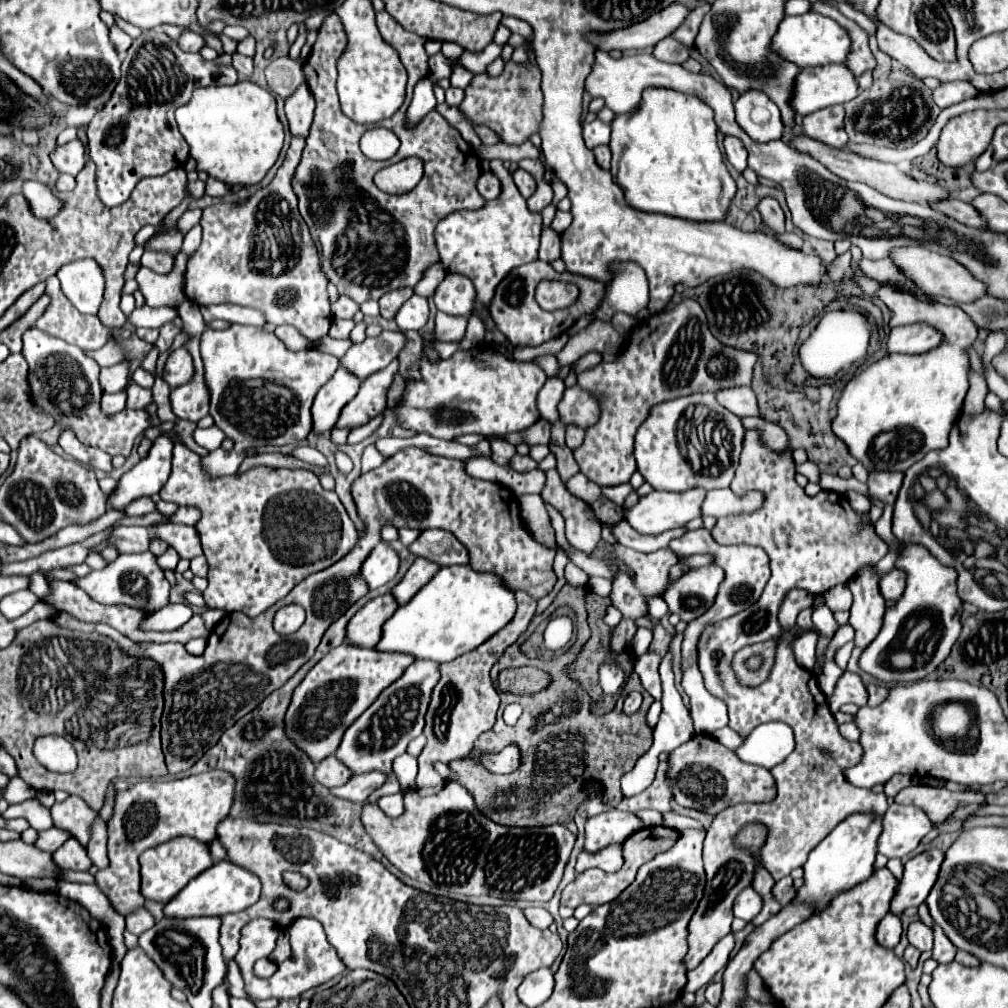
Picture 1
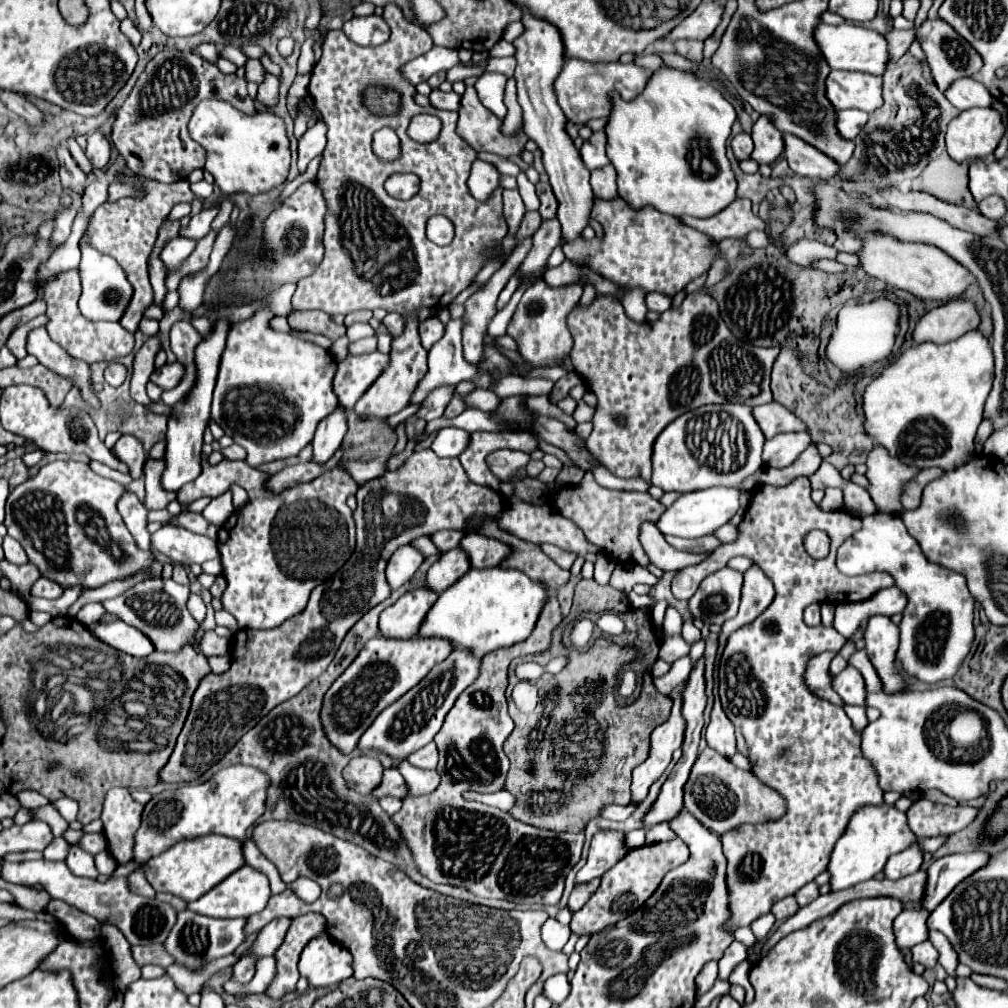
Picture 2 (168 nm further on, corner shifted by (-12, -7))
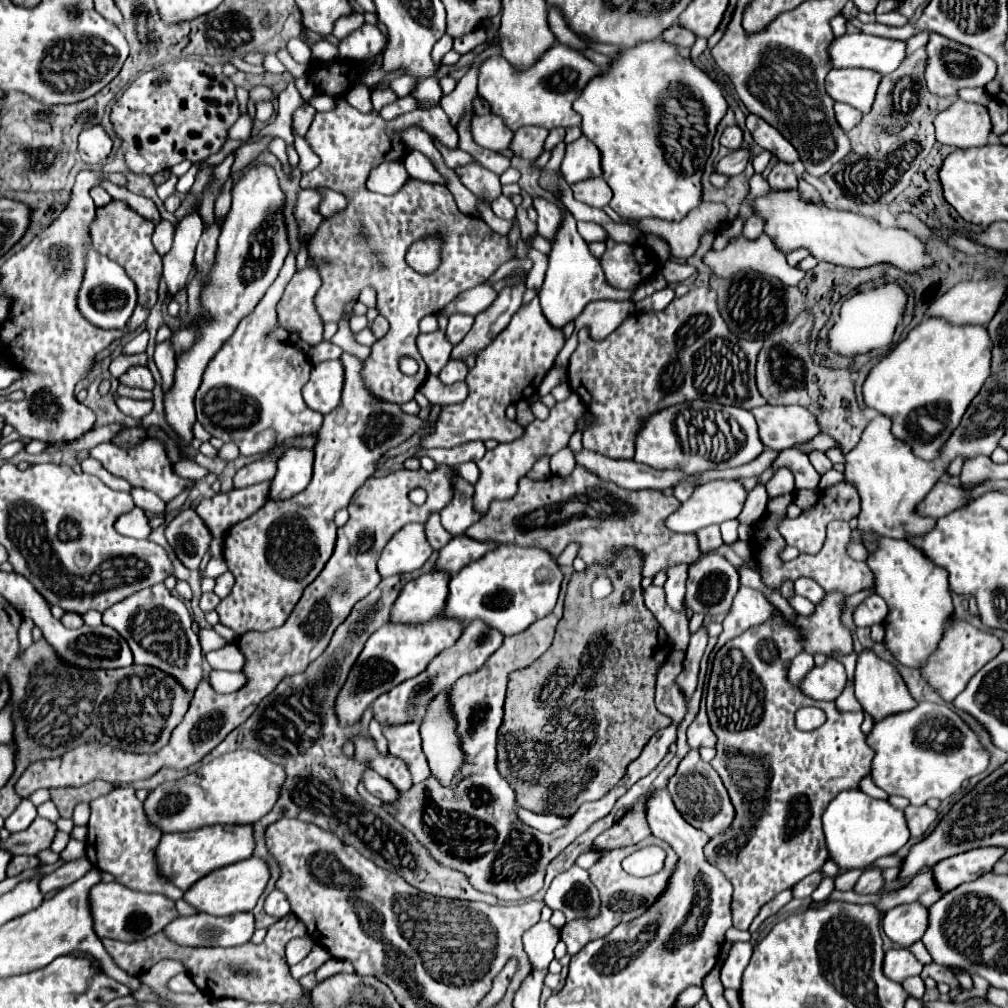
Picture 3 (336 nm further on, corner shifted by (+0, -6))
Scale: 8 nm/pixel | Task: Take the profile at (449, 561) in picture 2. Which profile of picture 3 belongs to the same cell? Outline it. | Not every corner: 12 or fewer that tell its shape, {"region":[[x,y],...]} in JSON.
{"region":[[455,536],[437,558],[437,568],[457,574],[497,544]]}

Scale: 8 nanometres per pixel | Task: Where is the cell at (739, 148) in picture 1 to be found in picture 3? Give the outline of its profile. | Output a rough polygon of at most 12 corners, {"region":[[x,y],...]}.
{"region":[[737,124],[725,128],[721,146],[737,150],[743,132]]}

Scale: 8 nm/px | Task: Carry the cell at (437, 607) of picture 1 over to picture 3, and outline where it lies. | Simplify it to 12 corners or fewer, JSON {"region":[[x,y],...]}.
{"region":[[515,544],[449,582],[443,616],[505,636],[553,612],[563,572]]}

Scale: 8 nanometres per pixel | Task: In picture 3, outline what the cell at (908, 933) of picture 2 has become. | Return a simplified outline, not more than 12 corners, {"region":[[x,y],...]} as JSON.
{"region":[[899,904],[885,912],[883,932],[899,946],[921,940],[929,910]]}

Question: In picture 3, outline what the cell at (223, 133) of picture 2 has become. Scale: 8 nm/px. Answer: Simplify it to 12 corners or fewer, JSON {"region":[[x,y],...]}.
{"region":[[187,214],[163,256],[163,280],[171,296],[187,286],[195,246],[199,216]]}

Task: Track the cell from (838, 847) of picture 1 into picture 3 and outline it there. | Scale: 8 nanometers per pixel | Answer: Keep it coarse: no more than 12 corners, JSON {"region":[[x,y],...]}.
{"region":[[853,788],[823,814],[829,856],[867,868],[907,840],[903,810]]}

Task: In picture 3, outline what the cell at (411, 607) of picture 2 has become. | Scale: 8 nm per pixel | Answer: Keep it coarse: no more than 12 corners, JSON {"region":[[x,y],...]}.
{"region":[[433,570],[405,584],[391,620],[419,624],[441,614],[447,572]]}

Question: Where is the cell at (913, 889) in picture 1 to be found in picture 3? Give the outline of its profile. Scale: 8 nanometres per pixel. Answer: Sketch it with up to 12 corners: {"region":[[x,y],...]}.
{"region":[[977,848],[933,866],[935,882],[949,892],[977,880],[1005,848]]}

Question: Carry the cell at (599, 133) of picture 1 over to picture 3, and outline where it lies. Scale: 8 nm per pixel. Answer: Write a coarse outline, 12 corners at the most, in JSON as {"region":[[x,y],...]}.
{"region":[[585,136],[567,144],[567,184],[601,176],[601,154]]}

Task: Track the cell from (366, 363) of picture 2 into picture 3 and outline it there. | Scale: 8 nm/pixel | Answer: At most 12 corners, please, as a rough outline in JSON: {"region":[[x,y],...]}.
{"region":[[339,360],[313,366],[303,400],[329,414],[341,400]]}

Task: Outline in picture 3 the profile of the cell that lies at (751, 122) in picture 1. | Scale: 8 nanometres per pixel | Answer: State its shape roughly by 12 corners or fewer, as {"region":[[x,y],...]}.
{"region":[[733,150],[713,172],[735,176],[745,170],[747,150]]}

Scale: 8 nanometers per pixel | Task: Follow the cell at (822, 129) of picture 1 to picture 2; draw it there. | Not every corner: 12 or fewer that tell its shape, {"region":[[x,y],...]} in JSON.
{"region":[[859,109],[837,111],[837,131],[853,141],[869,119]]}

